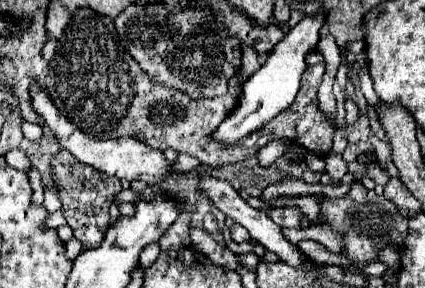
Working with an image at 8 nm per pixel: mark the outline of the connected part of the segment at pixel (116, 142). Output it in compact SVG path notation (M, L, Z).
M32 85L32 107L38 111L38 115L48 123L50 131L56 135L58 143L62 145L62 149L70 151L72 155L76 155L76 159L80 159L82 163L88 163L92 167L96 167L98 171L104 171L106 175L118 177L118 179L140 179L144 183L162 183L164 177L168 173L172 173L170 163L164 159L162 151L156 151L148 145L144 145L138 139L132 137L120 137L120 139L108 139L108 141L100 141L100 139L92 139L86 133L82 133L74 123L70 123L52 103L52 99L46 95L46 91L42 91L40 87Z

